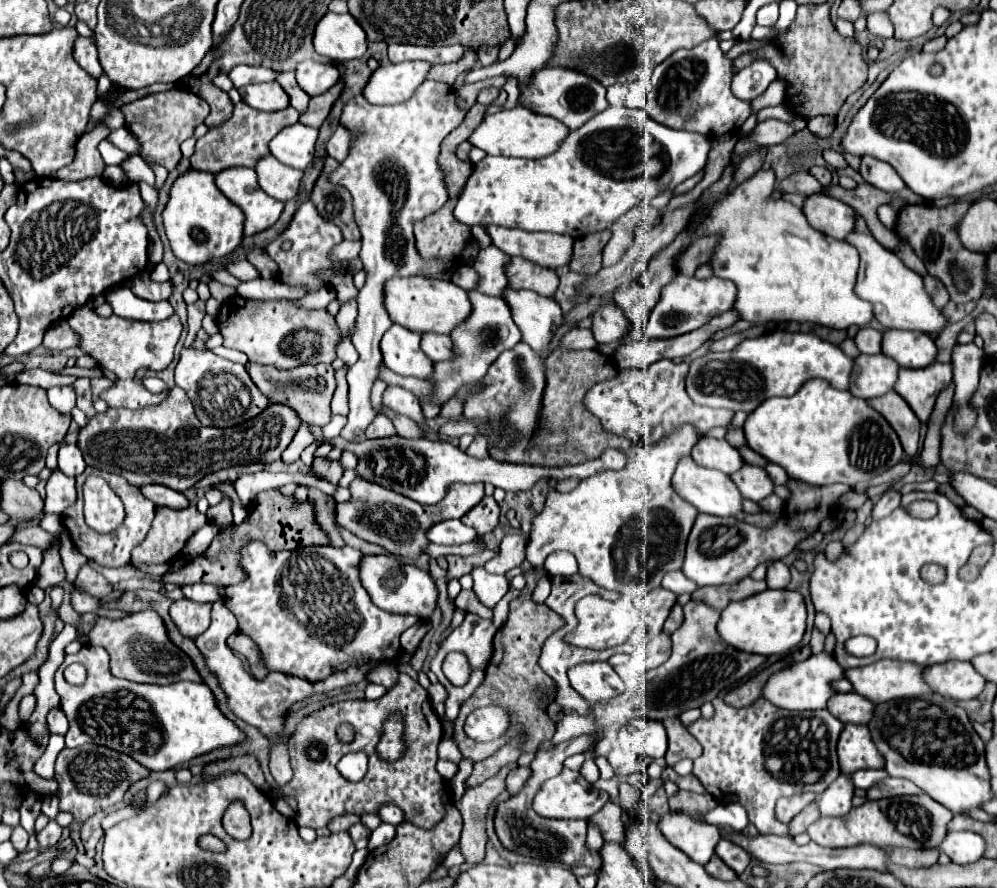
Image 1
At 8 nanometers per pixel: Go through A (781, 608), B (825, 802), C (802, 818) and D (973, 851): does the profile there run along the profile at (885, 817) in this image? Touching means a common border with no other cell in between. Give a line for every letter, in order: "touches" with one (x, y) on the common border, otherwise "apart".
A: apart
B: touches (837, 816)
C: touches (811, 823)
D: touches (943, 839)

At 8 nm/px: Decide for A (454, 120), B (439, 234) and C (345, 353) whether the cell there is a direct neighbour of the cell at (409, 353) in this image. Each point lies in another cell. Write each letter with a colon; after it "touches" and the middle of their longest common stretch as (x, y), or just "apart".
A: touches (379, 344)
B: apart
C: apart

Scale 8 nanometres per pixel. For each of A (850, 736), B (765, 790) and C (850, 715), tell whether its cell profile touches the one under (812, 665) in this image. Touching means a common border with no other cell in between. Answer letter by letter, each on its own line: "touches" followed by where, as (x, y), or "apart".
A: apart
B: touches (791, 709)
C: touches (828, 698)

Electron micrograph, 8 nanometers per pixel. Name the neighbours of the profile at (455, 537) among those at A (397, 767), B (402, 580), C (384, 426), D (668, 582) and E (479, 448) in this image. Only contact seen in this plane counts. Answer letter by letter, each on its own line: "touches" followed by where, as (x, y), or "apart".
A: apart
B: apart
C: apart
D: apart
E: apart

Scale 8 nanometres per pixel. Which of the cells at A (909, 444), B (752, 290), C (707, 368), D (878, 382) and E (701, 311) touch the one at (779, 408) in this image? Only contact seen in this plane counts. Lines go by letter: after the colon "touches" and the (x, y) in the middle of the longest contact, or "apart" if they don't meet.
A: touches (889, 424)
B: apart
C: touches (797, 390)
D: touches (856, 396)
E: apart

